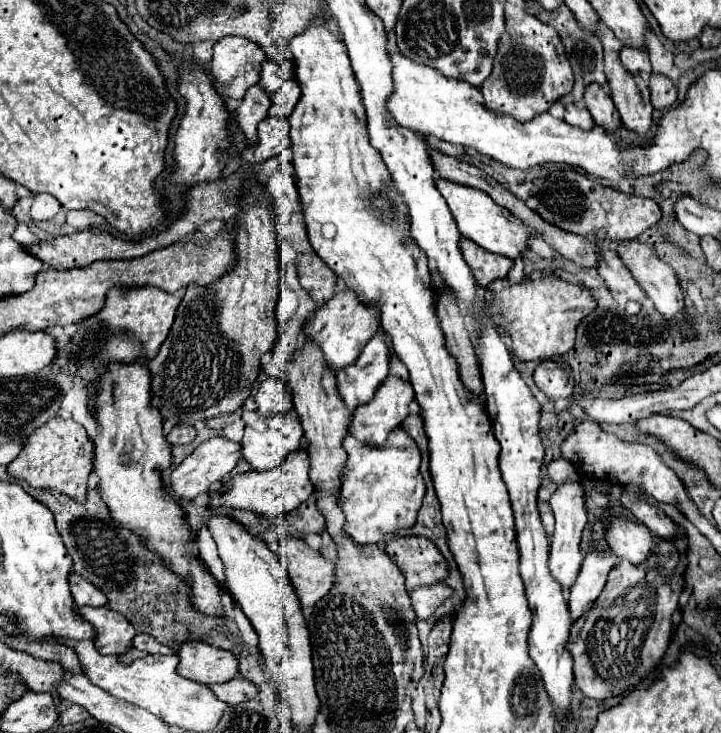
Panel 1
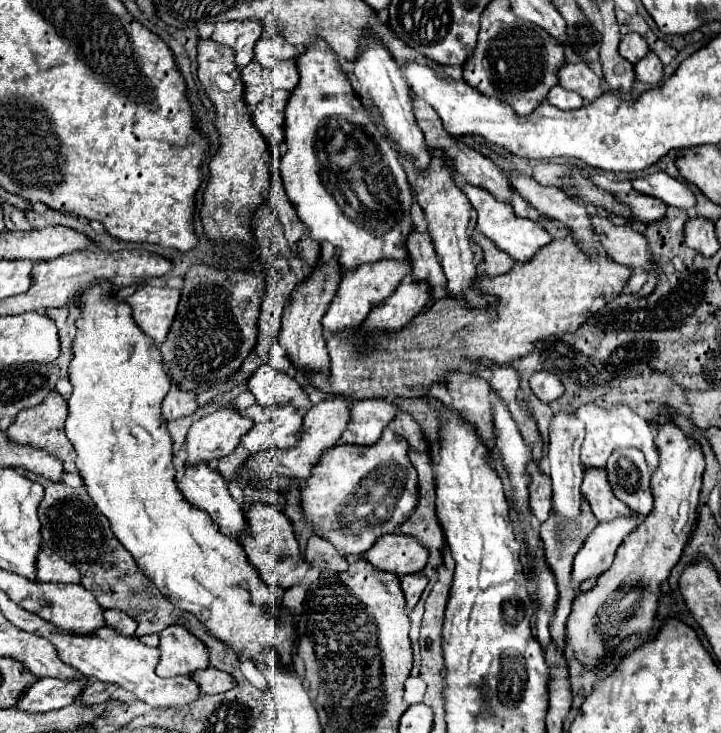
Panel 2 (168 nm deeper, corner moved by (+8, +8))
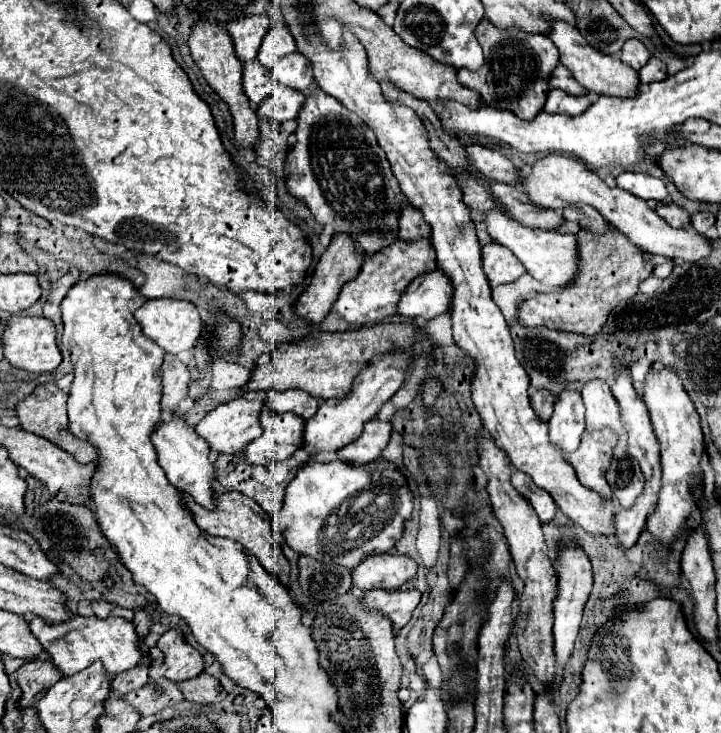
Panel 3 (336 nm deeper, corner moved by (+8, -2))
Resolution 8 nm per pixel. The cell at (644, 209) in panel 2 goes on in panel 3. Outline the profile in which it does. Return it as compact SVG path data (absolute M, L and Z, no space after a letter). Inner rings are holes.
M658 203L656 205L656 213L670 225L670 227L674 227L674 229L682 229L684 227L684 223L688 223L690 221L690 215L684 211L684 209L680 209L678 205L674 205L674 203Z

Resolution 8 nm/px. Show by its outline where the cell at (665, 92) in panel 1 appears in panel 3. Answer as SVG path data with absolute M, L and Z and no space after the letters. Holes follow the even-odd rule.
M650 57L650 61L638 71L638 75L640 75L640 83L644 83L644 85L662 81L662 79L666 79L666 65L660 59Z

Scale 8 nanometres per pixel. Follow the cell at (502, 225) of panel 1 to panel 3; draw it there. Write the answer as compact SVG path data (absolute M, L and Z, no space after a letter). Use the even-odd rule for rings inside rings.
M494 209L486 213L486 221L484 223L486 223L488 235L496 243L508 247L520 259L520 263L526 267L526 271L536 281L540 281L542 285L550 287L550 291L566 287L566 283L576 275L578 255L576 255L576 239L574 239L574 235L562 235L562 233L556 233L556 231L524 227L524 225L516 223L514 219L508 219L508 215L504 215L500 211L494 211Z

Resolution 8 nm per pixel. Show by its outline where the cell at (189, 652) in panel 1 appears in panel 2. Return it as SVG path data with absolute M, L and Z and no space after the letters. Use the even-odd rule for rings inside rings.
M170 625L168 629L160 633L160 651L162 651L162 657L156 669L160 677L176 677L176 675L186 675L186 673L190 675L198 669L208 667L208 647L182 625Z

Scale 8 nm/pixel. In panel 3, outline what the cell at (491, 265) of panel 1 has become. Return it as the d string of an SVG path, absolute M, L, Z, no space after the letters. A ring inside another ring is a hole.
M488 243L482 247L482 263L492 287L514 283L526 273L516 255L498 243Z

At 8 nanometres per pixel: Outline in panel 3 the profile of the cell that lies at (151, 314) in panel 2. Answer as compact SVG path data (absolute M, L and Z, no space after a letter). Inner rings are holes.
M148 299L136 313L134 313L138 325L142 327L144 335L158 343L166 353L178 355L196 345L196 339L202 331L202 319L196 311L196 307L190 301L176 301L176 299Z

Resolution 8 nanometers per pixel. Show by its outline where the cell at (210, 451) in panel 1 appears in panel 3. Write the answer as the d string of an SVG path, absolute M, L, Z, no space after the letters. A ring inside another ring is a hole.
M244 397L218 405L196 425L196 433L210 445L212 451L216 451L220 455L234 455L234 453L242 451L250 441L254 441L256 437L262 435L262 427L258 421L262 405L264 405L264 399L246 401Z

